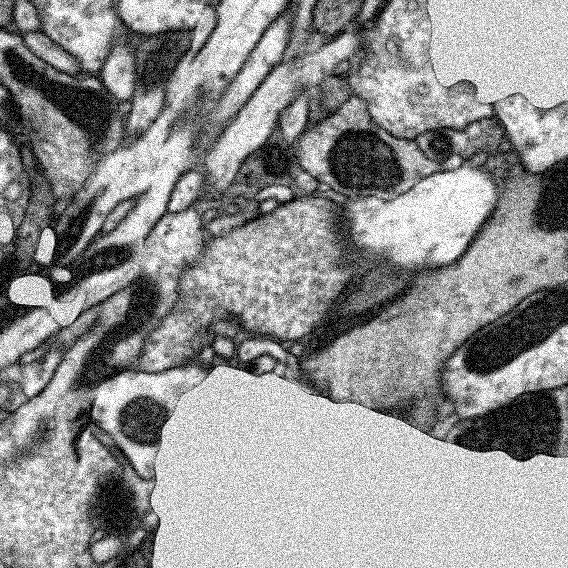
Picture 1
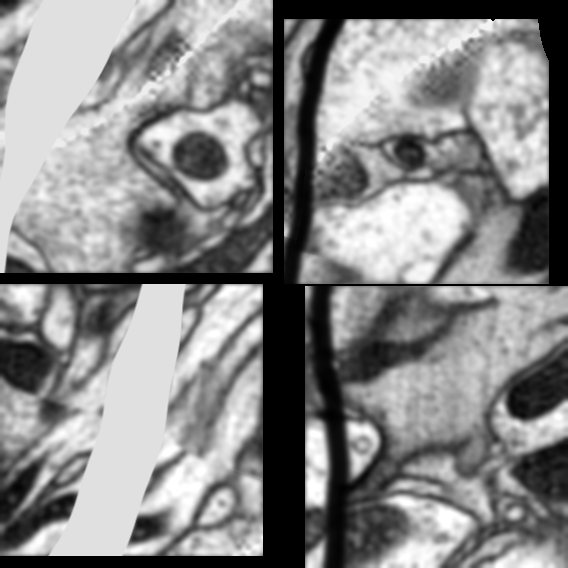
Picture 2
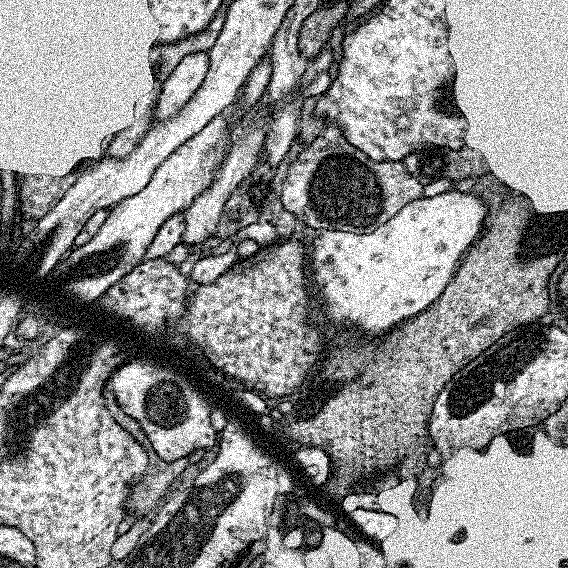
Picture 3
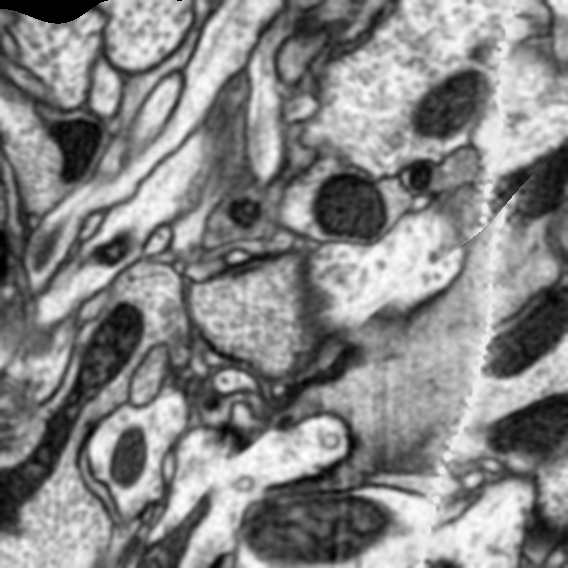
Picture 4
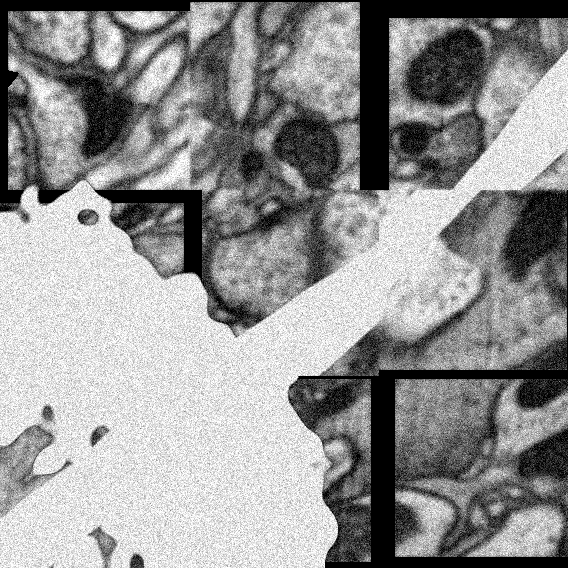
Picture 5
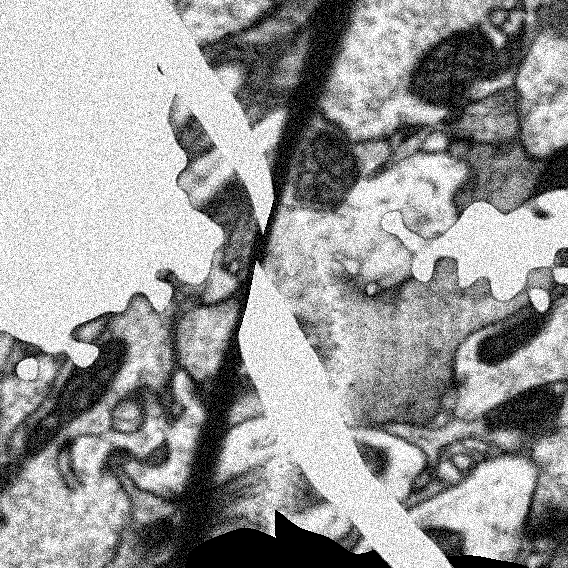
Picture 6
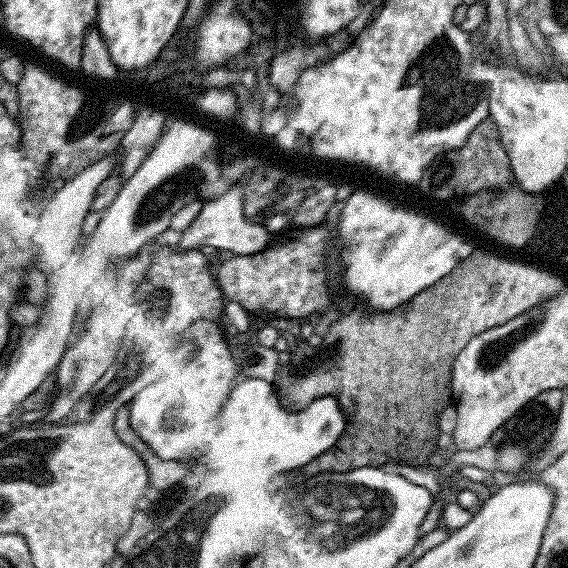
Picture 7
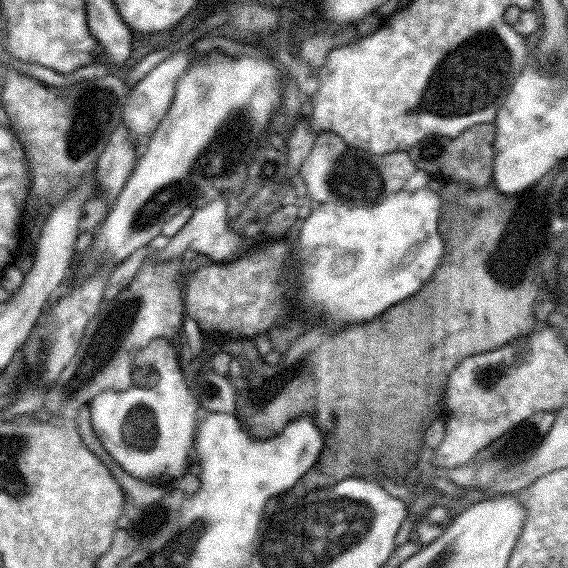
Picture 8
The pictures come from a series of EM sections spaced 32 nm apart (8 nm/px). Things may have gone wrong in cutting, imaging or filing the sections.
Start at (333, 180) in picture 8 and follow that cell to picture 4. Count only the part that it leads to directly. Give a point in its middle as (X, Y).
(337, 203)

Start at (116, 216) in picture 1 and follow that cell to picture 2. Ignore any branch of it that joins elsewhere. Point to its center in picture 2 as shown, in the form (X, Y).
(70, 472)

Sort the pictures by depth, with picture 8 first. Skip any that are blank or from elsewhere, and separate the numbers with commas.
8, 7, 6, 5, 4, 3, 2, 1

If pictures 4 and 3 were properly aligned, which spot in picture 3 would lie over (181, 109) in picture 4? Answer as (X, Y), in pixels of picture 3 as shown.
(206, 90)

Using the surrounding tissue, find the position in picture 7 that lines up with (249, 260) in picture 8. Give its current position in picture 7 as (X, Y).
(281, 250)

